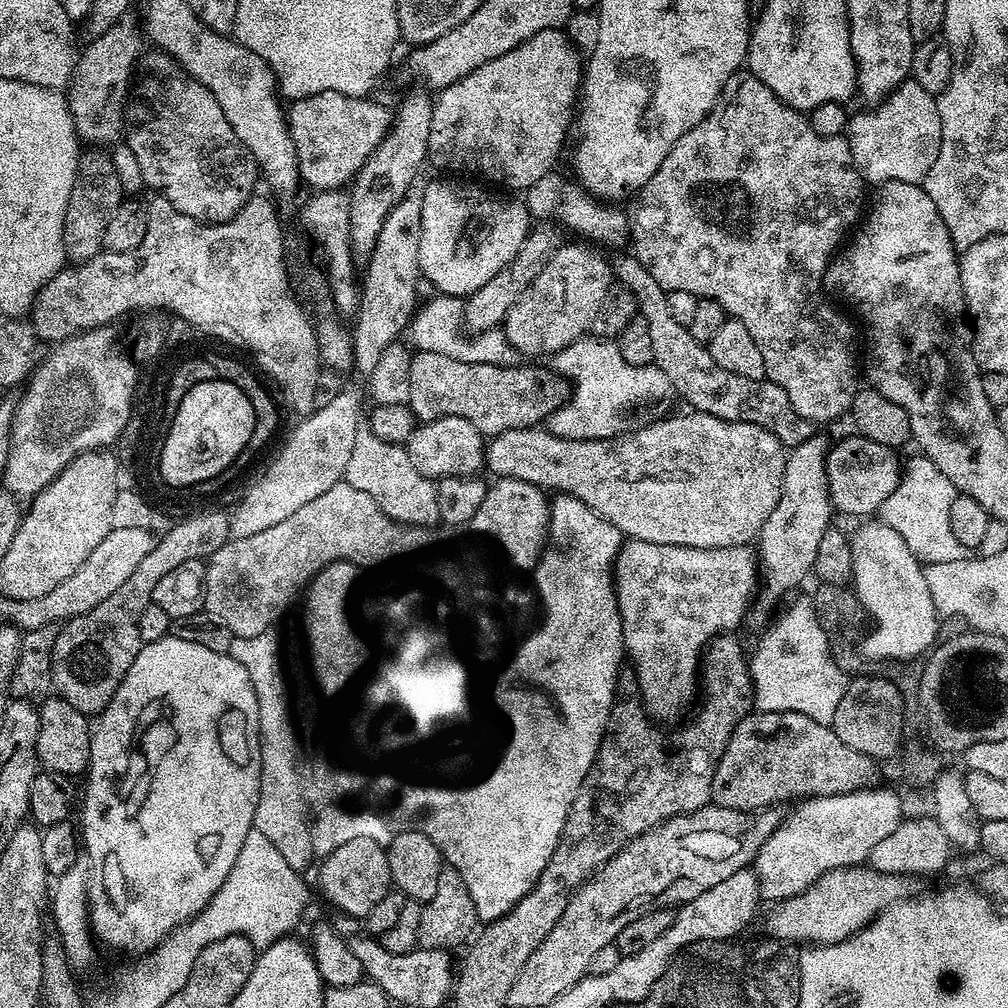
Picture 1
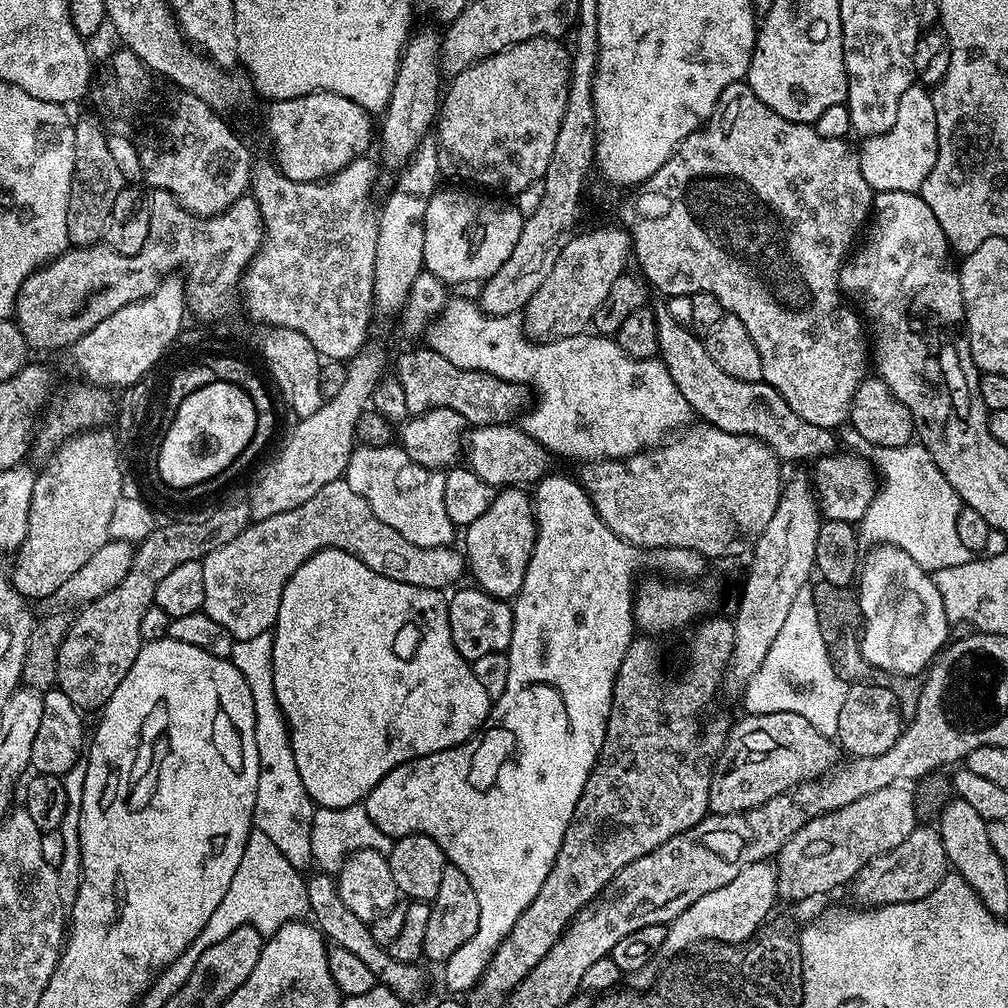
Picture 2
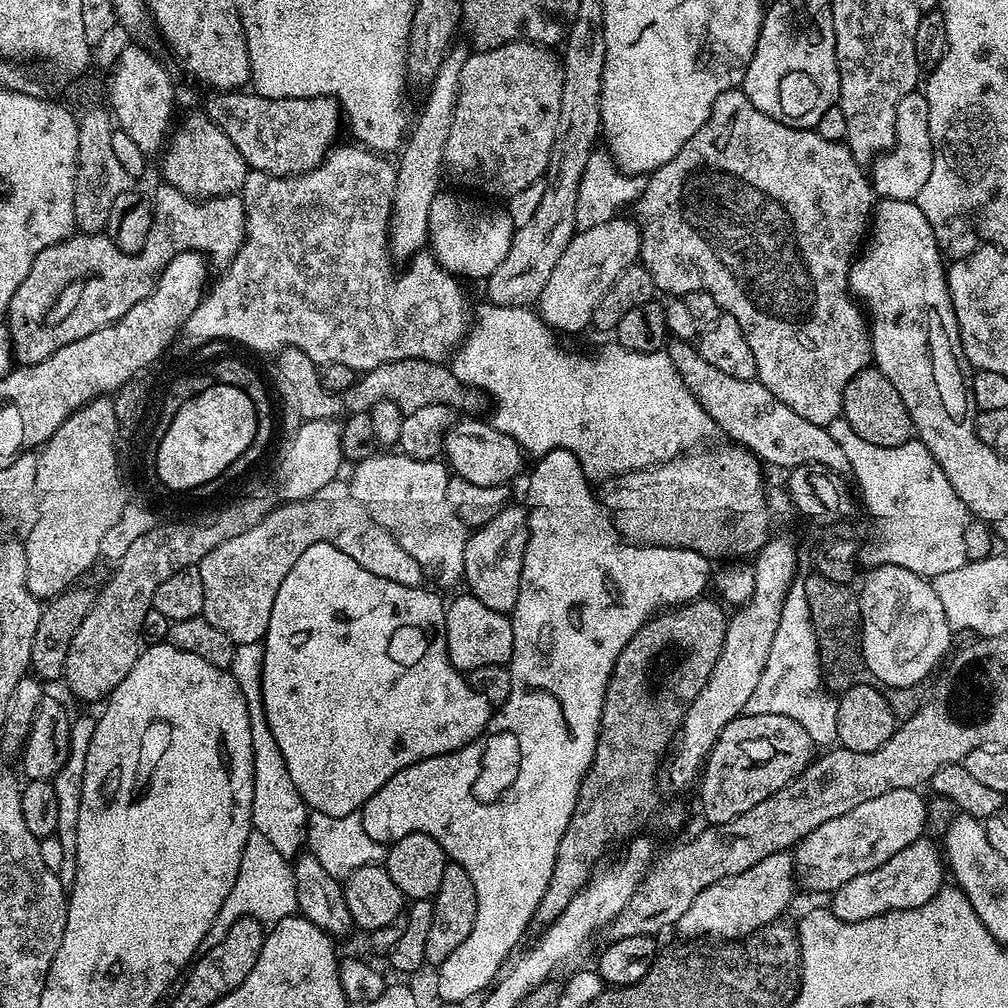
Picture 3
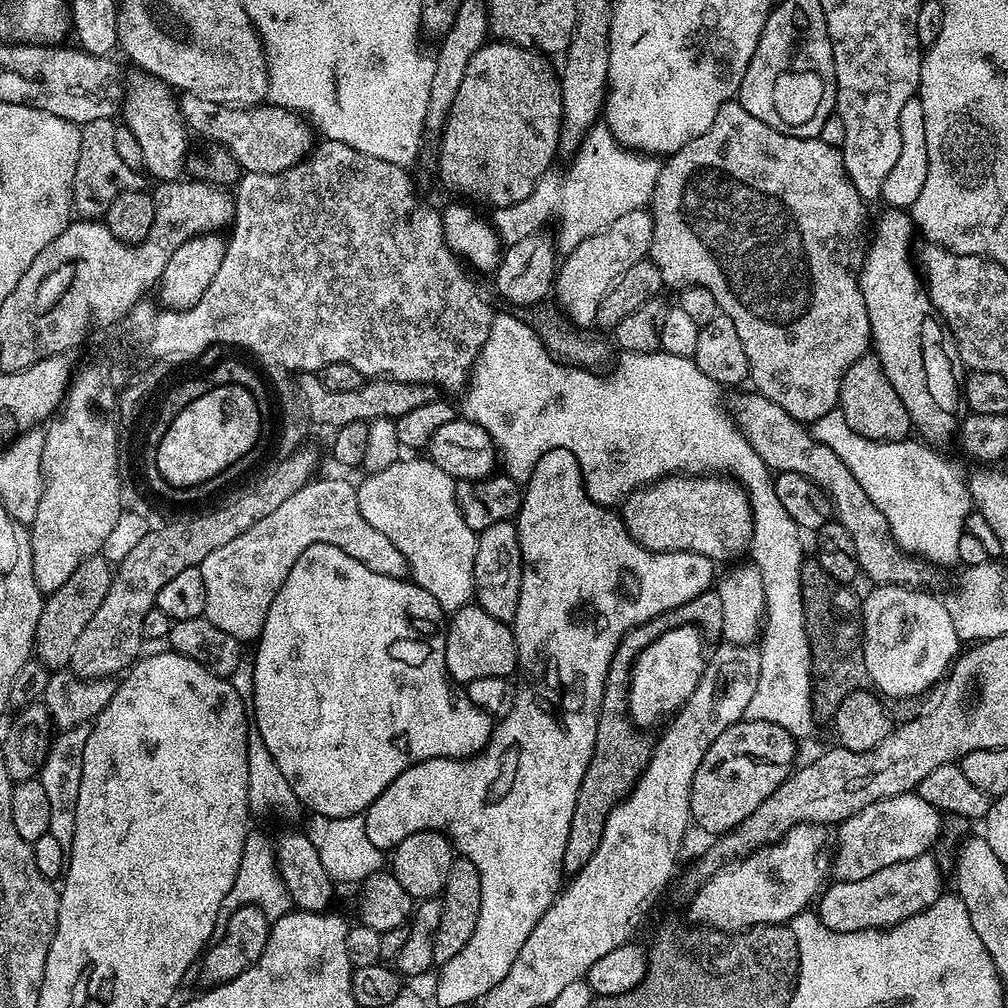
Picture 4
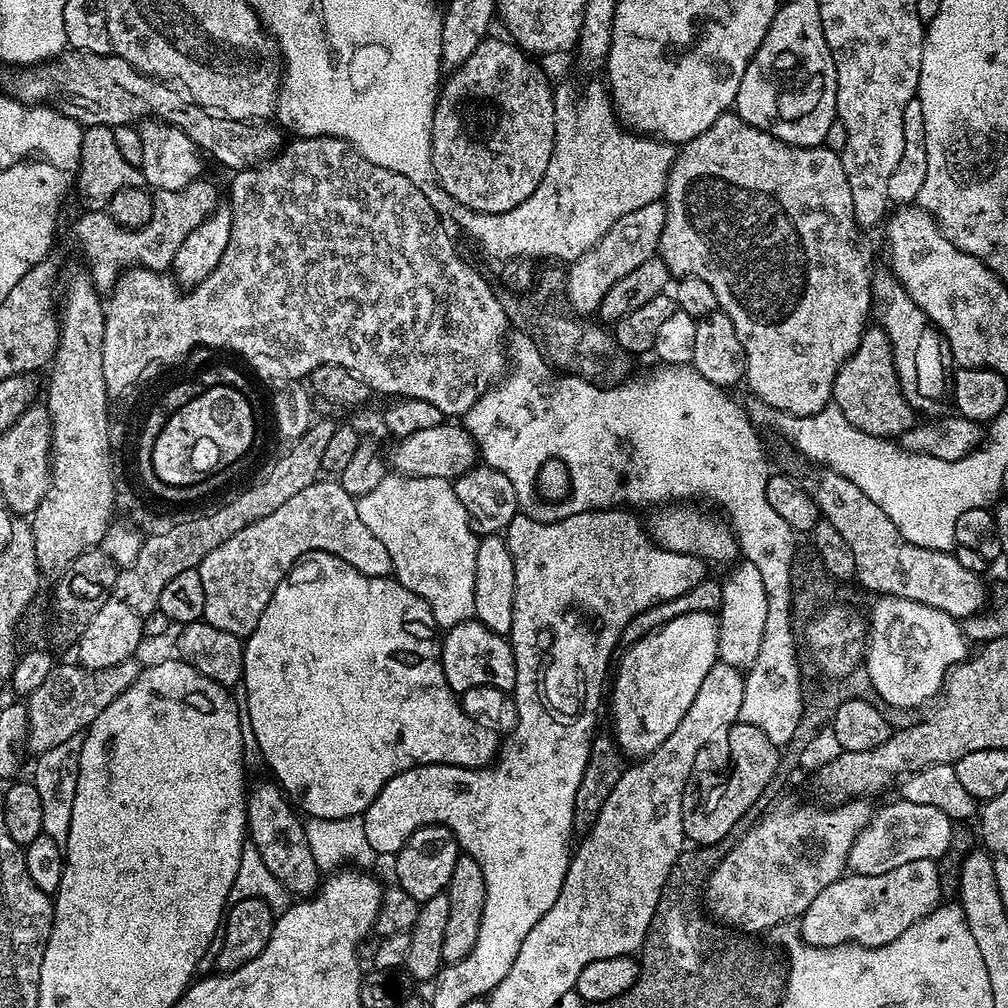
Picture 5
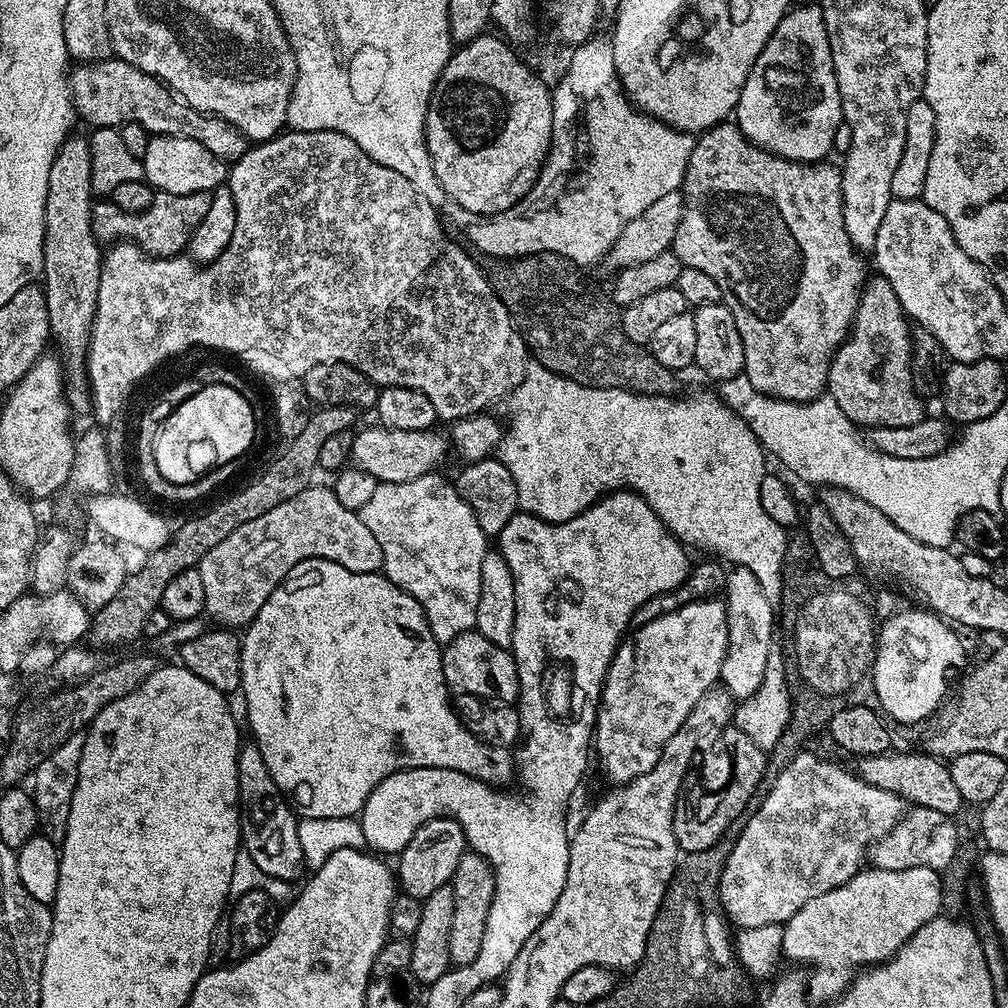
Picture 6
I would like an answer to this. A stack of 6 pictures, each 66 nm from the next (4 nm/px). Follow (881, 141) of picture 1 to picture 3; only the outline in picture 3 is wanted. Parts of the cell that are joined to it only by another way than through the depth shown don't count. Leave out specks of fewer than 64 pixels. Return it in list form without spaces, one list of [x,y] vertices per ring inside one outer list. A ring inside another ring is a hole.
[[[917,90],[906,94],[906,98],[898,102],[896,140],[892,147],[871,165],[872,191],[877,197],[885,200],[915,200],[922,186],[926,186],[926,178],[930,178],[931,165],[930,110],[926,106],[923,91]]]

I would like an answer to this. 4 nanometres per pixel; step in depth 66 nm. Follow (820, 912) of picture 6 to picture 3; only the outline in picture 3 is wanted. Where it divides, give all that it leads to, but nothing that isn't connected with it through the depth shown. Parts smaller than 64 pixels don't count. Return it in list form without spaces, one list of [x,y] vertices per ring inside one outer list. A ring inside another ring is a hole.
[[[928,838],[915,840],[906,846],[906,850],[898,850],[894,858],[882,862],[882,866],[846,882],[838,891],[831,893],[832,913],[846,922],[862,922],[887,912],[926,906],[926,902],[933,900],[946,884],[946,861],[941,849],[931,843],[933,841]]]

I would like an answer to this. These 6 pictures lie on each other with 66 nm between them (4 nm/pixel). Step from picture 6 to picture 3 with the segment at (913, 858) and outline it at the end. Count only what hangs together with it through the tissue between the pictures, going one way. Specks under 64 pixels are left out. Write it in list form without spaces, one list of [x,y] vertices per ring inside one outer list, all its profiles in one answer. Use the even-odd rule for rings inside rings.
[[[914,788],[890,790],[862,802],[862,806],[854,806],[854,810],[842,814],[842,818],[822,822],[818,830],[795,845],[794,863],[799,883],[812,892],[834,893],[846,882],[882,866],[882,862],[894,858],[898,850],[906,850],[906,846],[921,839],[926,832],[928,805],[920,794]]]

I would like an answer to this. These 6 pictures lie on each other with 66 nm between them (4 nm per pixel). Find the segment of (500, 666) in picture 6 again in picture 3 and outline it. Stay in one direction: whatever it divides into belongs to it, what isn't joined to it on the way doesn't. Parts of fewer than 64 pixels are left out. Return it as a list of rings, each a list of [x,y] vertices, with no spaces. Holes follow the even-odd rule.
[[[471,594],[456,596],[447,601],[446,614],[446,646],[448,657],[457,672],[470,673],[480,666],[507,665],[514,650],[514,630],[512,621],[505,613],[490,610],[490,606],[478,602]]]

